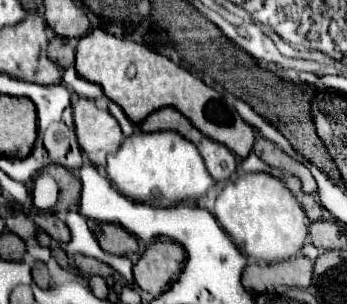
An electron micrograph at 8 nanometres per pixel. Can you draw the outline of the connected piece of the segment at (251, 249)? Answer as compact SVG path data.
M264 172L244 174L228 180L216 198L214 214L220 226L234 238L234 244L242 252L266 262L296 256L310 226L304 208L298 204L288 186L280 178Z

